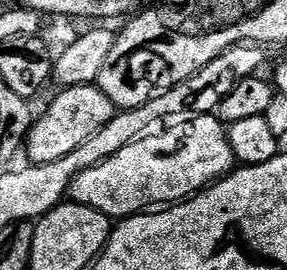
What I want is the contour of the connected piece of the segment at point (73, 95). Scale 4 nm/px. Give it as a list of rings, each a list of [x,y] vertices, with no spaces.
[[[79,85],[69,89],[61,88],[60,94],[48,105],[48,110],[44,114],[37,116],[33,120],[32,127],[28,131],[26,138],[26,153],[28,149],[28,161],[34,165],[45,165],[54,163],[70,151],[82,147],[90,135],[98,135],[102,127],[110,123],[117,115],[116,104],[100,90],[100,86]]]

